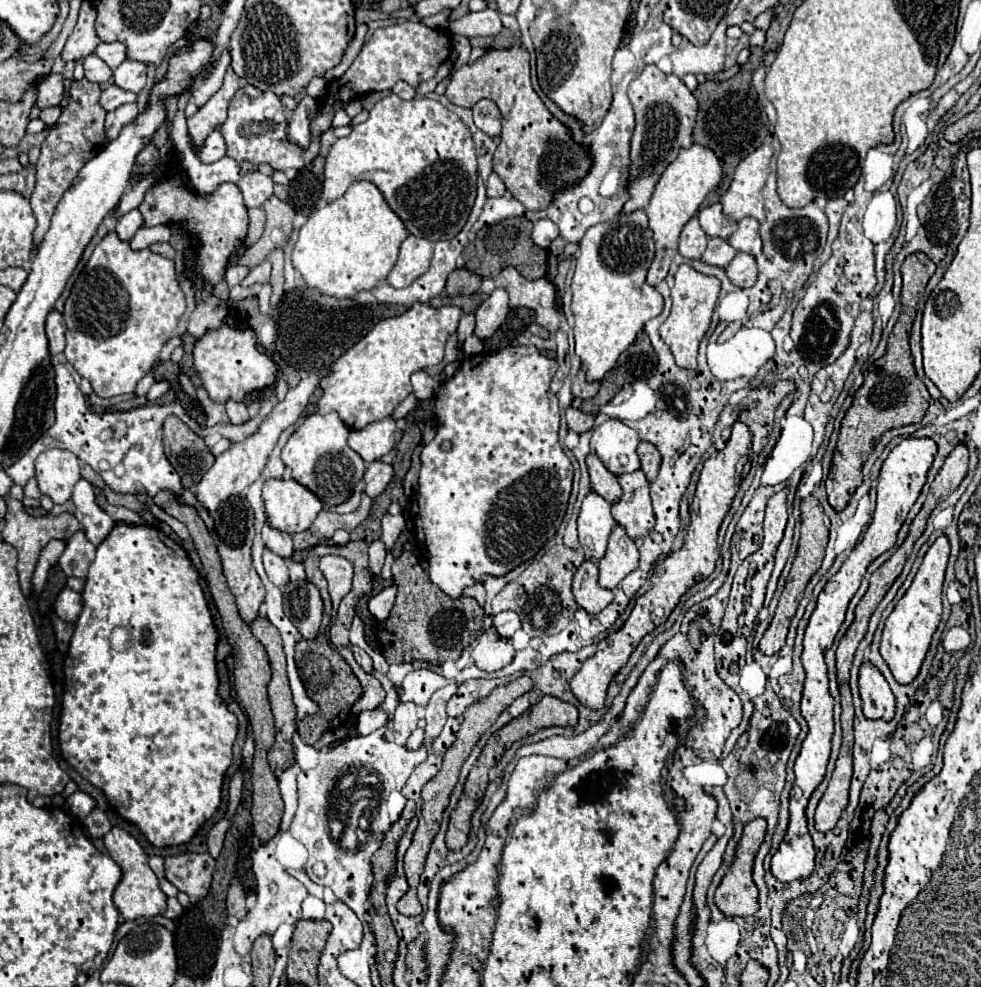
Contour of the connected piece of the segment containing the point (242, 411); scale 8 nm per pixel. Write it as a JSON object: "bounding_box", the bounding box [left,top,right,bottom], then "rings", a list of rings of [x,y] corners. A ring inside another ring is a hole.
{"bounding_box":[225,399,249,423],"rings":[[[229,399],[229,401],[225,403],[225,407],[227,407],[227,415],[229,415],[231,423],[243,423],[243,421],[247,421],[247,419],[249,419],[247,405],[245,405],[245,403]]]}

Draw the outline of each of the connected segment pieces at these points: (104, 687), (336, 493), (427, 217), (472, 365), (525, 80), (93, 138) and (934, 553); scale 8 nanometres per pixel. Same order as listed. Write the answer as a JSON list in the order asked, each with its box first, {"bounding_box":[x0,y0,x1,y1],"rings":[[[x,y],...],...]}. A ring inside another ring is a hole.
[{"bounding_box":[59,523,237,847],"rings":[[[117,523],[111,533],[97,547],[97,557],[89,567],[89,575],[83,589],[83,611],[75,623],[69,653],[63,661],[63,701],[59,719],[59,747],[63,759],[91,785],[99,787],[111,807],[129,823],[137,825],[147,841],[155,847],[173,847],[187,843],[197,829],[217,811],[221,803],[221,785],[227,767],[233,757],[233,743],[237,737],[237,717],[227,709],[223,699],[217,695],[217,665],[215,665],[217,631],[199,585],[199,573],[189,561],[185,549],[167,537],[153,525],[127,525]]]},{"bounding_box":[281,411,365,505],"rings":[[[335,411],[327,415],[313,413],[303,421],[301,427],[297,427],[281,451],[281,461],[291,469],[291,477],[313,491],[325,505],[345,503],[365,473],[365,461],[347,445],[347,437],[349,427],[339,419]]]},{"bounding_box":[323,93,477,241],"rings":[[[391,93],[375,103],[365,123],[329,147],[323,199],[339,199],[355,181],[371,181],[411,235],[429,241],[453,239],[475,201],[477,157],[471,131],[439,101],[429,97],[403,101]]]},{"bounding_box":[415,347,573,599],"rings":[[[505,347],[499,349],[497,353],[481,353],[475,357],[469,357],[467,361],[461,363],[459,371],[445,381],[439,391],[435,394],[435,419],[437,423],[437,431],[435,439],[431,443],[427,443],[421,451],[421,473],[419,473],[419,487],[415,493],[415,531],[419,541],[425,545],[427,549],[427,561],[429,561],[429,579],[441,589],[445,591],[451,599],[461,597],[465,587],[475,585],[483,575],[493,575],[493,577],[501,577],[507,575],[509,571],[513,571],[515,567],[519,567],[521,563],[533,559],[537,555],[537,551],[555,535],[557,527],[563,521],[565,509],[567,509],[567,499],[571,493],[571,479],[573,479],[573,465],[569,461],[569,457],[563,453],[559,439],[557,439],[557,431],[559,431],[559,405],[557,405],[557,395],[551,393],[549,383],[551,377],[557,371],[557,361],[549,359],[545,355],[541,355],[537,351],[537,347]],[[449,439],[453,443],[451,451],[443,451],[441,443]]]},{"bounding_box":[447,47,591,209],"rings":[[[513,47],[485,51],[479,61],[463,65],[453,73],[451,83],[447,85],[447,97],[451,103],[463,107],[473,107],[483,97],[497,103],[503,115],[503,131],[493,155],[493,171],[501,177],[507,191],[527,209],[545,209],[557,189],[577,183],[587,175],[591,167],[589,153],[571,139],[569,129],[547,111],[531,87],[527,49]]]},{"bounding_box":[29,79,105,247],"rings":[[[87,79],[73,81],[69,105],[63,109],[63,113],[57,121],[57,127],[49,129],[49,135],[41,143],[41,155],[39,155],[39,161],[35,163],[37,183],[35,183],[35,191],[29,199],[33,215],[37,219],[37,227],[33,231],[35,247],[43,241],[43,237],[51,225],[53,211],[55,211],[59,199],[63,197],[63,193],[71,187],[79,169],[91,157],[95,157],[105,145],[105,127],[103,127],[105,111],[99,105],[99,95],[101,95],[101,87],[97,83],[91,83]]]},{"bounding_box":[881,535,949,685],"rings":[[[941,535],[931,545],[927,555],[923,557],[921,567],[919,567],[911,587],[899,599],[899,603],[895,605],[895,609],[891,611],[891,615],[885,621],[883,639],[881,639],[881,655],[887,661],[893,677],[901,685],[911,683],[917,677],[919,667],[925,659],[925,653],[929,649],[931,637],[939,627],[939,621],[941,621],[941,587],[943,587],[947,557],[949,557],[949,541],[947,541],[947,537]]]}]

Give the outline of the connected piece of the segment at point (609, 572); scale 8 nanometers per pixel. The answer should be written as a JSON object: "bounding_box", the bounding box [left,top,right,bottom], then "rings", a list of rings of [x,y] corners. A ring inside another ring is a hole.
{"bounding_box":[599,527,639,589],"rings":[[[615,527],[609,535],[609,547],[599,563],[599,585],[605,589],[617,587],[625,575],[635,571],[639,565],[639,551],[633,539],[627,537],[623,527]]]}

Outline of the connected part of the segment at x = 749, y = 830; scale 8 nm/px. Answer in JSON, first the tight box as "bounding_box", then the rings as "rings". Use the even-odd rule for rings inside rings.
{"bounding_box":[715,819,765,917],"rings":[[[753,819],[745,825],[743,829],[743,835],[741,835],[741,841],[737,845],[737,851],[735,851],[735,859],[729,867],[729,871],[725,873],[721,885],[717,887],[715,891],[715,903],[719,907],[719,911],[723,915],[729,915],[729,917],[735,917],[735,915],[755,915],[759,911],[759,903],[757,903],[757,887],[751,879],[751,871],[753,871],[753,859],[759,851],[759,845],[763,843],[763,837],[765,837],[765,819]]]}

